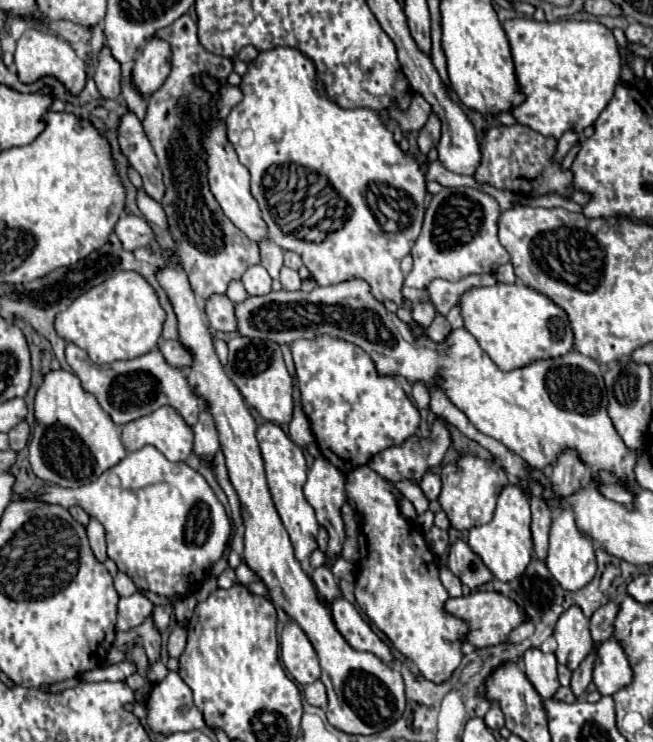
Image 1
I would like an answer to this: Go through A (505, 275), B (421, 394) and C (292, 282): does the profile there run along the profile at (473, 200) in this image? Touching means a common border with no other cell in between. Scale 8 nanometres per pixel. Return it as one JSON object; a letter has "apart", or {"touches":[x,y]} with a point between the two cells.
{"A":{"touches":[500,265]},"B":"apart","C":"apart"}

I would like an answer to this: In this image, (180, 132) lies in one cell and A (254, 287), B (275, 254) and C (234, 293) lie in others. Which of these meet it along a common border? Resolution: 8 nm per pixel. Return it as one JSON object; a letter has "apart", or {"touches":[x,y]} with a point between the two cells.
{"A":{"touches":[247,269]},"B":{"touches":[259,253]},"C":{"touches":[229,284]}}

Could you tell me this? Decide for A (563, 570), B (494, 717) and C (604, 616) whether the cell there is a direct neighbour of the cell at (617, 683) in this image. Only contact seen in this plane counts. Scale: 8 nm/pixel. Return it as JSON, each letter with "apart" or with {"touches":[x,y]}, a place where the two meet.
{"A":"apart","B":"apart","C":{"touches":[604,639]}}

